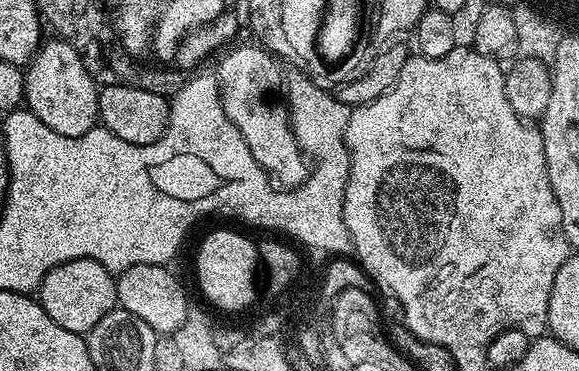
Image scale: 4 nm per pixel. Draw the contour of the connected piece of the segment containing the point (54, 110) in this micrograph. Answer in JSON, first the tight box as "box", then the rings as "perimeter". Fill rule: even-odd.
{"box":[24,39,100,138],"perimeter":[[[51,39],[39,47],[25,69],[24,104],[29,112],[40,118],[40,122],[44,122],[44,126],[56,130],[56,134],[64,134],[68,138],[83,136],[99,123],[100,88],[84,66],[77,47],[66,39]]]}

